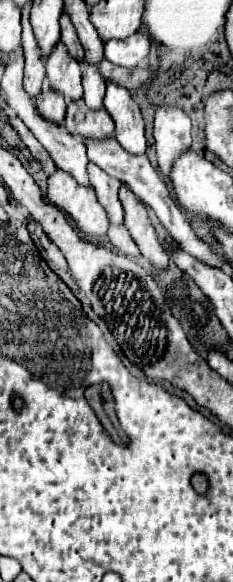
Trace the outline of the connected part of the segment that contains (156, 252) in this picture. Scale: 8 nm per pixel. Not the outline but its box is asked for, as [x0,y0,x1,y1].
[120,185,168,271]

